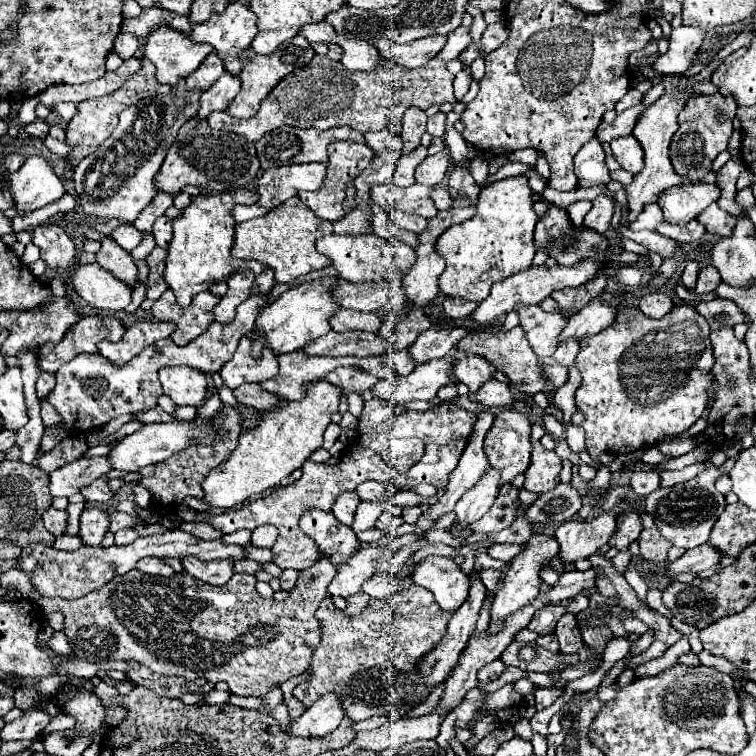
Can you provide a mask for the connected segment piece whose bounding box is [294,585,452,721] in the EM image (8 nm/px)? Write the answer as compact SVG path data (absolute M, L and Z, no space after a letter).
M412 585L410 589L388 599L370 599L368 607L362 609L358 617L346 617L336 607L330 609L330 601L332 597L324 597L314 613L314 617L322 623L322 641L318 643L318 649L314 651L310 663L312 675L308 681L294 687L294 697L310 707L314 701L318 701L318 697L326 693L338 693L344 701L346 715L354 717L354 721L362 721L374 715L386 715L398 705L410 707L426 699L428 689L426 685L422 685L422 677L414 673L414 659L422 657L422 653L428 653L430 649L434 649L434 645L438 645L438 637L446 633L446 621L452 617L438 607L434 595L428 589Z

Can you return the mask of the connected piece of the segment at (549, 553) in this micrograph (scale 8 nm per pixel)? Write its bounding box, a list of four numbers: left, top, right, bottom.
[490,535,558,633]

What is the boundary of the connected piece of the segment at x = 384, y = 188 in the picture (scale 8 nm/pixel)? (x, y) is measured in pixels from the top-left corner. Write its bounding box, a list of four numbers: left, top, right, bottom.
[370,183,438,219]

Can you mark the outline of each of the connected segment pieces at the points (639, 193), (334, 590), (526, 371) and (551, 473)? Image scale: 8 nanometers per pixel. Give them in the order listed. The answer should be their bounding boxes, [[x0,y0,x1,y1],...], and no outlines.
[[624,77,698,223],[328,547,390,597],[456,327,546,395],[526,441,562,493]]

